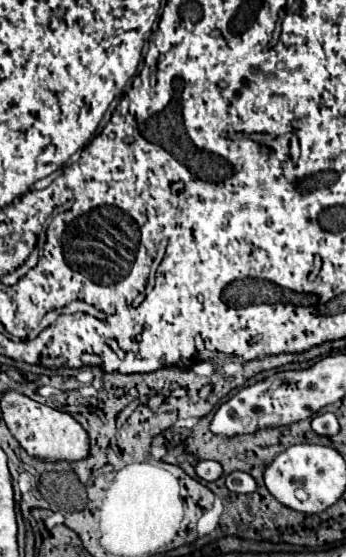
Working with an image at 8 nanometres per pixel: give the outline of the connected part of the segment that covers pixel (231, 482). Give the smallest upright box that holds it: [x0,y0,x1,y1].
[227,470,257,494]

